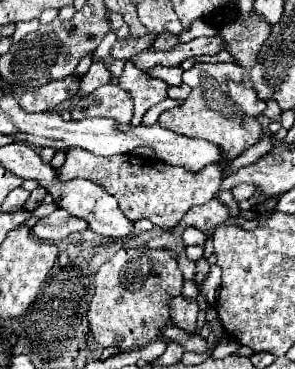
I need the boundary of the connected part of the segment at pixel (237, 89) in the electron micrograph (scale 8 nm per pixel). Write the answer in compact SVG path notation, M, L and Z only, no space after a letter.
M229 84L229 94L233 96L233 102L243 110L245 116L259 116L265 112L265 102L255 96L255 90L245 84Z

